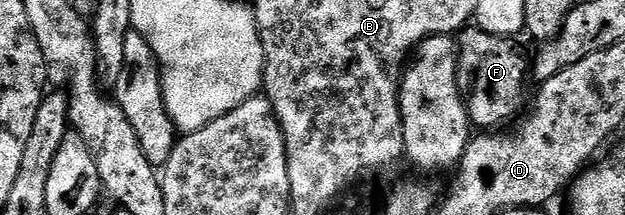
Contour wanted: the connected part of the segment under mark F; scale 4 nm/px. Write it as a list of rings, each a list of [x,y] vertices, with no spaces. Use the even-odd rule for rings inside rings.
[[[471,25],[458,36],[457,42],[459,89],[463,92],[463,103],[472,124],[479,129],[499,129],[518,120],[525,111],[523,102],[529,99],[523,92],[527,75],[529,79],[529,55],[523,52],[521,44],[515,43],[519,41],[505,35],[490,35],[477,25]]]

